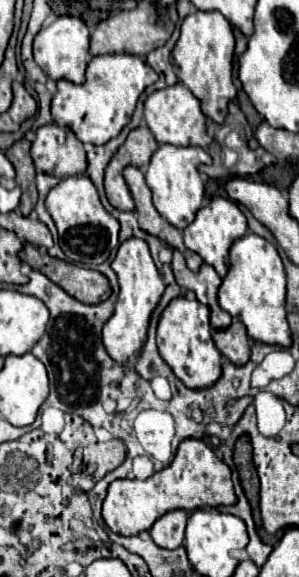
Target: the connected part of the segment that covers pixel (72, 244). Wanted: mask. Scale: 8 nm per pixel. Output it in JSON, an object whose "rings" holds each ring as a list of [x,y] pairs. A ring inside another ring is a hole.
{"rings":[[[67,176],[63,178],[45,198],[47,212],[51,214],[59,238],[61,238],[61,250],[65,252],[67,260],[77,264],[103,264],[111,252],[119,246],[119,222],[103,208],[97,188],[87,180],[87,176]]]}

